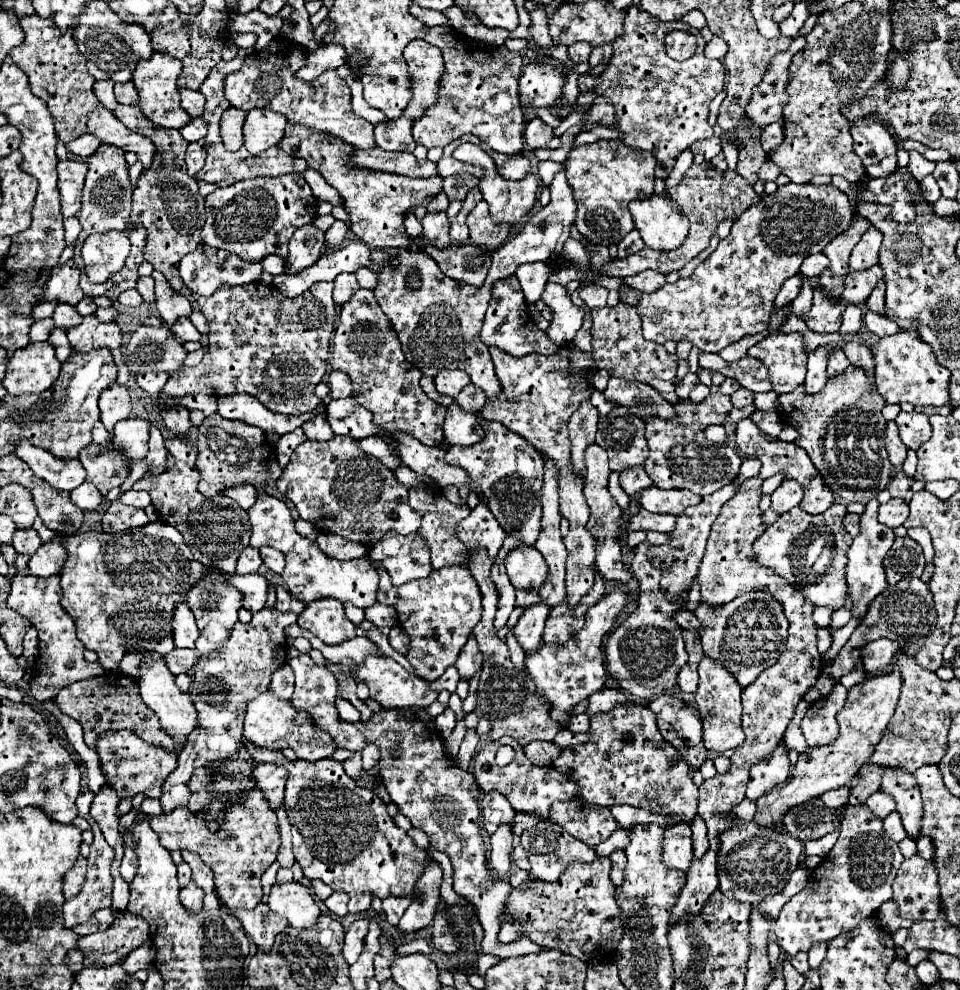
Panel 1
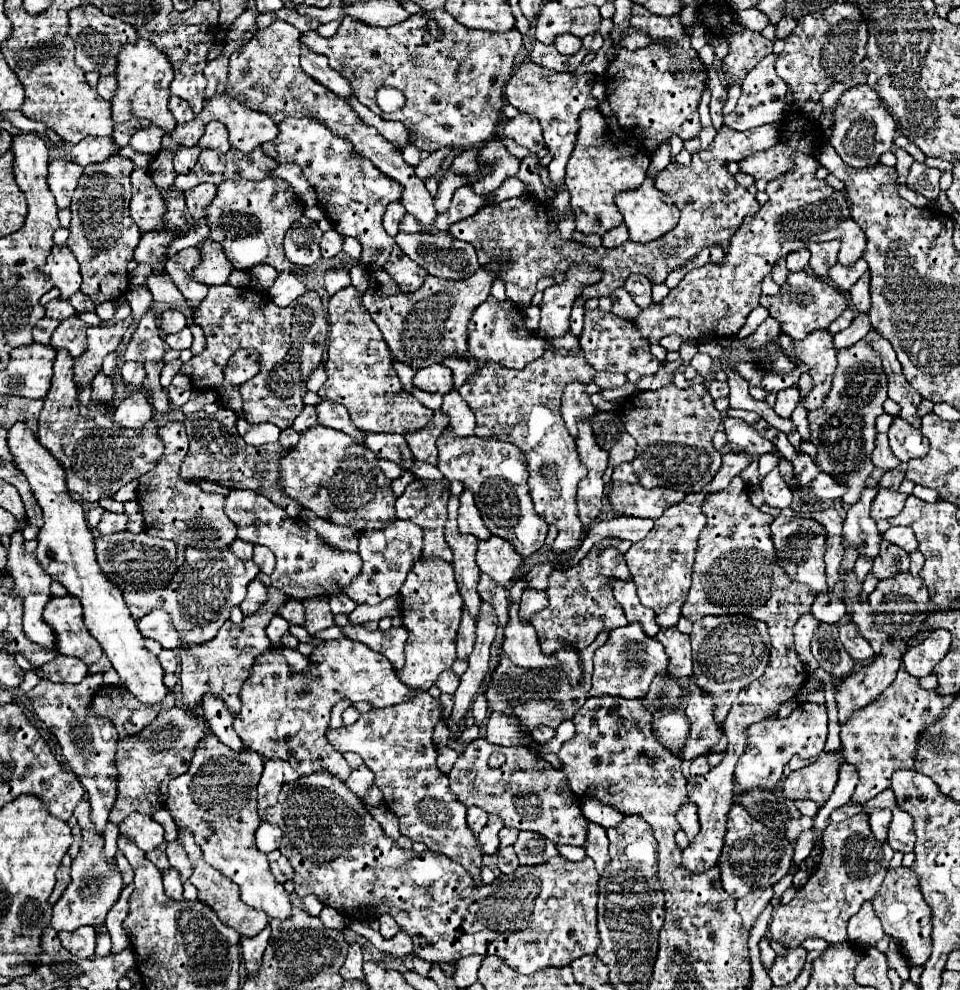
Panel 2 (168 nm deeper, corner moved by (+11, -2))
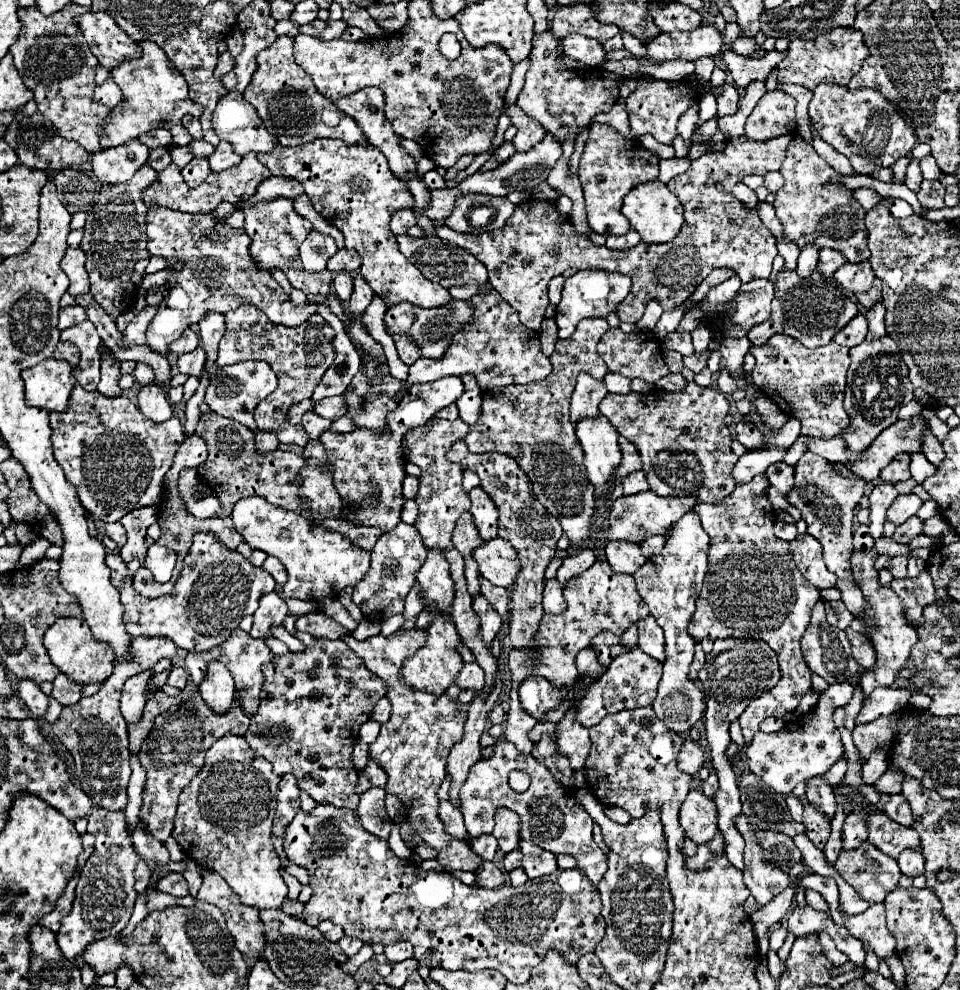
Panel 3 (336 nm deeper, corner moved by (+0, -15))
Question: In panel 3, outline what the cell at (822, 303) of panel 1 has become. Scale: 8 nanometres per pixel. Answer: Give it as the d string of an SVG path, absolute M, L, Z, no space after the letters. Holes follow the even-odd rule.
M782 270L778 272L778 280L774 286L776 296L772 300L770 318L748 332L748 338L754 346L766 344L766 340L774 334L788 334L800 340L806 348L814 350L830 344L834 334L838 334L858 314L856 304L848 296L844 296L840 288L826 282L818 272L814 272L810 278L800 278L794 270Z

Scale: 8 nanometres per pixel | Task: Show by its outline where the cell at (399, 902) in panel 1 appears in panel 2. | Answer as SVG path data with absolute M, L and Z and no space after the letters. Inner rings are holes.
M381 915L381 917L379 917L379 923L381 923L379 933L381 933L385 939L391 939L393 935L397 935L399 927L397 927L397 923L395 923L389 915Z

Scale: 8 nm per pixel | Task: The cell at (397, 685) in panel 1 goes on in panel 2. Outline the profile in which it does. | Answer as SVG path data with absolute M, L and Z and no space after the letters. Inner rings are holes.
M351 639L323 641L307 657L311 667L301 675L293 675L285 657L277 649L265 651L253 663L253 671L241 689L241 713L235 717L235 731L243 745L267 759L283 759L299 775L329 771L347 781L351 767L339 751L327 743L331 707L339 701L373 701L373 707L387 707L407 701L415 689L399 681L393 665L363 643Z

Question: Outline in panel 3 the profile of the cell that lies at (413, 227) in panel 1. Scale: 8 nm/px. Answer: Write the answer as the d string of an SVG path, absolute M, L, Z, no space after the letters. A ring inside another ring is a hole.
M406 208L406 210L400 210L392 216L390 220L390 230L400 236L400 234L406 234L410 226L416 224L416 216L414 216L414 210L412 208Z

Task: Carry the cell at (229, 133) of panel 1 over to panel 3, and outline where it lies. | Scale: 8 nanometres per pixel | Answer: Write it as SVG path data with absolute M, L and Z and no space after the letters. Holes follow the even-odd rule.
M220 140L220 144L216 146L214 154L208 160L210 160L210 168L214 172L220 172L220 170L226 170L226 168L232 168L232 166L240 164L242 158L232 150L232 144L230 142Z

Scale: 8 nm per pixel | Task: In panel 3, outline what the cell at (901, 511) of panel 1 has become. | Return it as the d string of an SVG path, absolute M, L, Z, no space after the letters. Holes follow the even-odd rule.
M916 494L898 496L898 498L892 502L892 506L888 508L886 518L888 518L892 524L900 526L900 524L904 524L910 516L914 516L920 506L922 506L922 500L920 500Z

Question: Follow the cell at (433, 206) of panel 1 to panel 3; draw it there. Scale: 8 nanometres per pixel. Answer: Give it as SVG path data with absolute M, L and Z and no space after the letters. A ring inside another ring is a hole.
M430 170L428 174L424 174L424 176L422 176L422 180L426 182L426 186L428 186L430 190L436 190L436 188L444 188L444 186L446 186L444 178L442 178L436 170Z

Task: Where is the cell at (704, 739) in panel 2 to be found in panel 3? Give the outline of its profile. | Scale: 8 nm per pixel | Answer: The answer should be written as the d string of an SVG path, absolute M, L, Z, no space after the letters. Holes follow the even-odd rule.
M686 739L678 754L678 768L686 774L698 774L698 770L704 766L708 758L710 748L704 748L702 744Z

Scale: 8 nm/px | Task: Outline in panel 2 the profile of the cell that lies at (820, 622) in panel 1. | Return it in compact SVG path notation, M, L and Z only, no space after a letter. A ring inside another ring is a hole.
M827 591L827 593L821 593L821 595L815 595L815 603L811 607L811 613L817 621L823 621L823 623L837 623L845 613L845 603L833 595L833 591Z

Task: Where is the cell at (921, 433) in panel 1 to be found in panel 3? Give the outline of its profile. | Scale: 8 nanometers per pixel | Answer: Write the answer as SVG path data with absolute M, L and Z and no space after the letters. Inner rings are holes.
M914 452L914 454L910 454L910 472L912 472L912 478L918 484L922 484L928 476L932 476L936 472L936 466L922 452Z

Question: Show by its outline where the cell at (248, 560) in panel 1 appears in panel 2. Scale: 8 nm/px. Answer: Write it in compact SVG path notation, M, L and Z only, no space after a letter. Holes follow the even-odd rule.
M235 539L235 541L229 545L229 549L231 549L239 559L243 559L243 561L249 561L251 555L253 555L253 543L245 543L245 541L241 541L241 539Z

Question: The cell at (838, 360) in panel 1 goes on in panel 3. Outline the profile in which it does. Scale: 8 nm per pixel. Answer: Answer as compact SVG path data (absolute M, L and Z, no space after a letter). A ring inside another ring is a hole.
M772 336L764 346L754 346L750 350L756 358L756 366L750 374L754 386L764 392L778 408L802 422L802 434L832 438L848 426L848 416L842 408L846 372L850 366L850 354L846 346L836 342L808 350L792 336Z

